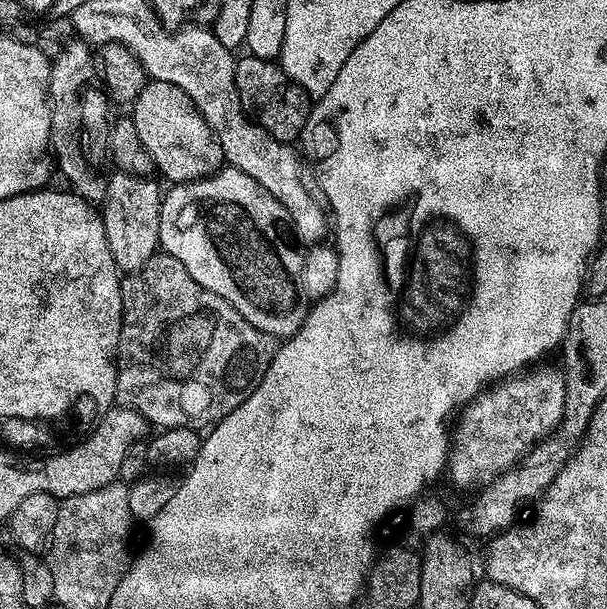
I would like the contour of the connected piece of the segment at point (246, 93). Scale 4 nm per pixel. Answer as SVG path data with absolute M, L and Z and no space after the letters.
M241 55L236 61L234 82L244 113L266 129L283 144L295 145L304 135L304 127L312 113L313 101L284 73L276 60L263 60L257 56Z

